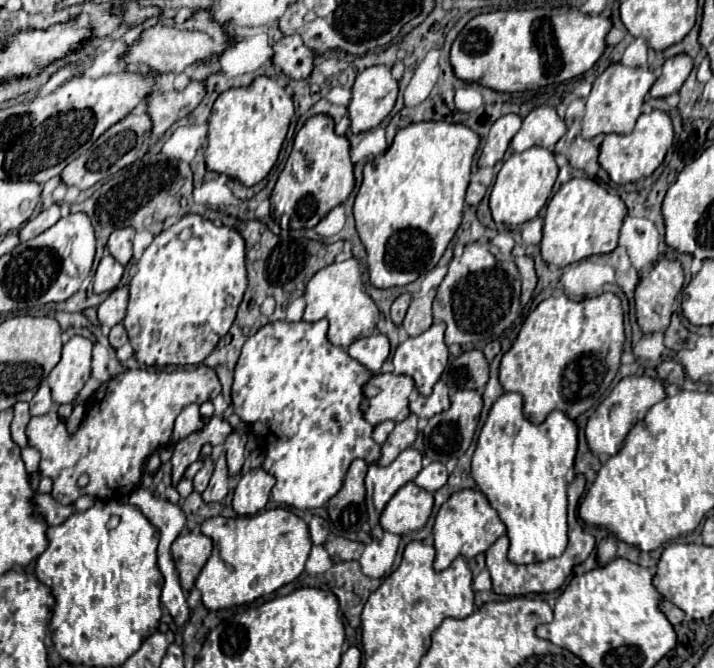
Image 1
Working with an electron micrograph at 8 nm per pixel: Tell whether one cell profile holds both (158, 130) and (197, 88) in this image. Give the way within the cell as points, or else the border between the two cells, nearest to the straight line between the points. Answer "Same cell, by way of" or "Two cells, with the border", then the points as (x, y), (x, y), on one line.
Same cell, by way of (175, 109)

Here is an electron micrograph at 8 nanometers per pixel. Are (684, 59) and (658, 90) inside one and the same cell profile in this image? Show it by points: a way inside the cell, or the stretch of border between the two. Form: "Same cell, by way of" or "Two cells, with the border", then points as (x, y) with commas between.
Same cell, by way of (673, 80)

